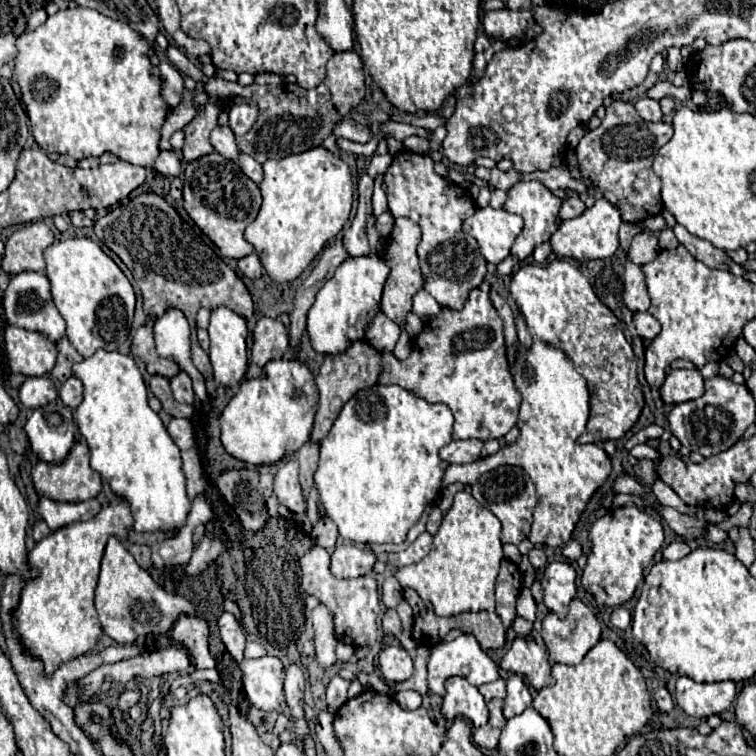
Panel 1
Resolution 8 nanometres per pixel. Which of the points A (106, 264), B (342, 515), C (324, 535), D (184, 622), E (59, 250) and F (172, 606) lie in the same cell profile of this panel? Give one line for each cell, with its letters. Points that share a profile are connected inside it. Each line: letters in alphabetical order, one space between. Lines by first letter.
A E
B
C
D
F

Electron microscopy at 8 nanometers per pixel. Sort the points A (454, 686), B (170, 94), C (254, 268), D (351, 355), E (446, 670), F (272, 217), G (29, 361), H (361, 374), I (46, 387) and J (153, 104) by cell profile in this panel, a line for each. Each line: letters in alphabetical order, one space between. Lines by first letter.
A
B
C
D H
E
F
G
I
J

